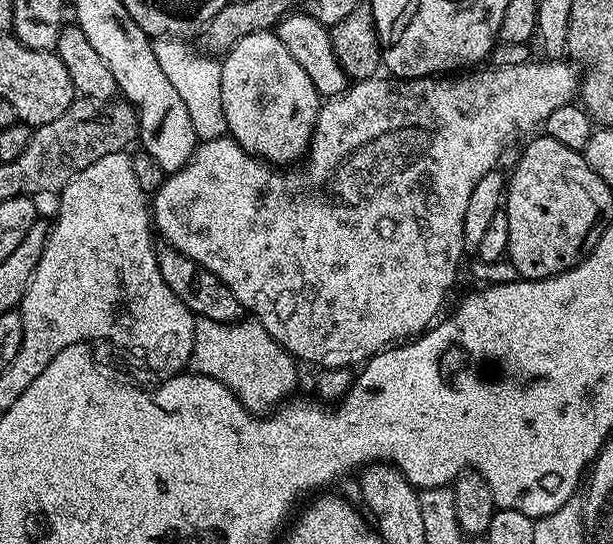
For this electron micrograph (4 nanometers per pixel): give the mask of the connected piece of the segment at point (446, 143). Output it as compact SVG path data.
M528 60L519 66L479 68L458 76L402 80L394 76L376 76L356 81L348 85L342 94L328 98L320 105L315 130L311 134L311 145L307 148L305 161L298 168L280 168L263 161L262 158L255 158L238 146L230 136L200 141L191 159L177 173L166 175L161 188L153 195L154 229L163 233L163 238L167 241L164 243L170 249L181 251L189 256L189 260L204 266L209 272L213 272L213 276L220 278L229 288L229 292L237 296L244 311L254 321L260 322L269 332L269 336L273 336L277 344L285 347L292 358L300 363L316 362L319 368L358 367L380 350L386 350L392 344L414 339L424 333L440 317L439 309L446 304L447 293L455 286L459 261L465 258L465 208L477 180L481 180L485 172L500 165L499 157L502 156L507 141L514 136L515 130L538 127L549 116L549 112L554 112L576 97L581 78L578 73L575 75L576 67L570 61L535 61Z

